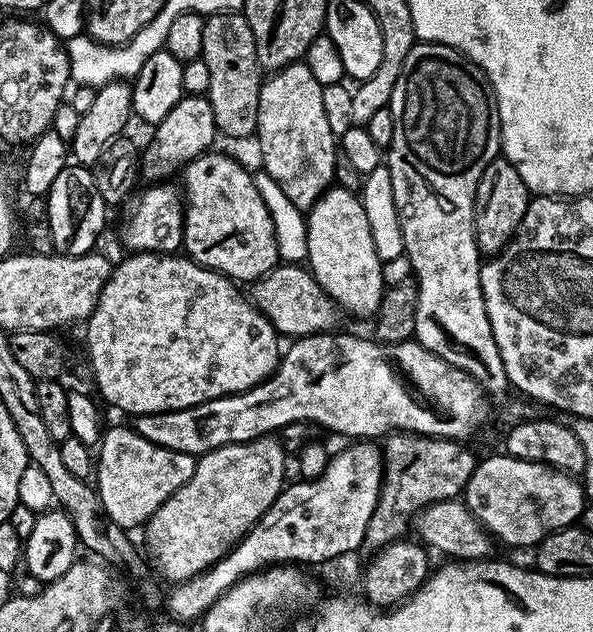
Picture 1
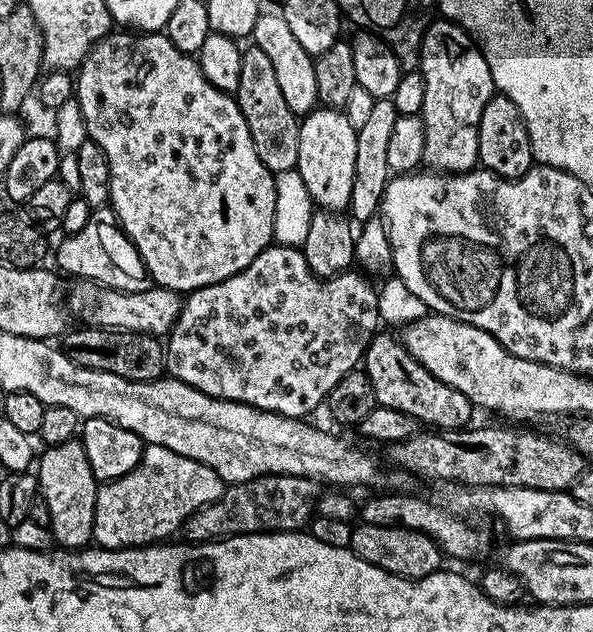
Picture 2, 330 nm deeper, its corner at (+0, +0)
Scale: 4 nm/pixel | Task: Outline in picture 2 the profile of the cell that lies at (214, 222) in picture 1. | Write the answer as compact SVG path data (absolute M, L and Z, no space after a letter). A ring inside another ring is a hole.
M113 30L88 51L88 59L75 73L74 99L80 104L88 139L102 146L106 162L110 162L110 206L116 211L124 232L134 242L155 287L187 294L211 284L220 284L250 266L256 255L273 243L276 177L264 165L262 158L258 158L258 150L254 150L254 138L250 138L250 126L246 126L246 118L242 118L242 110L236 105L235 95L210 86L195 55L178 50L178 46L174 46L174 42L170 42L160 32L137 34L132 30Z

